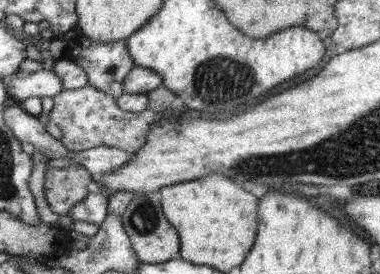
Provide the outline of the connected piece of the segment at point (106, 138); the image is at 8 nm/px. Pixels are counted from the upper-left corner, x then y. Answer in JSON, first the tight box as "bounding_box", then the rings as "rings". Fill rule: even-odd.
{"bounding_box":[48,85,151,153],"rings":[[[90,85],[83,87],[83,89],[63,90],[59,94],[52,97],[54,105],[52,111],[48,112],[49,121],[53,121],[57,127],[60,127],[63,137],[61,141],[72,151],[81,151],[84,149],[91,149],[97,146],[111,146],[119,149],[137,153],[142,145],[147,141],[147,134],[151,125],[143,119],[141,113],[133,113],[123,111],[117,107],[115,97],[111,97]]]}

